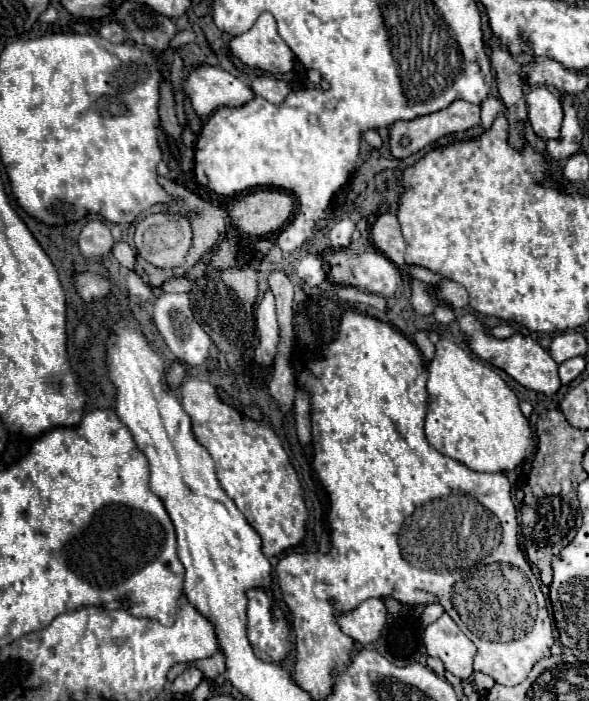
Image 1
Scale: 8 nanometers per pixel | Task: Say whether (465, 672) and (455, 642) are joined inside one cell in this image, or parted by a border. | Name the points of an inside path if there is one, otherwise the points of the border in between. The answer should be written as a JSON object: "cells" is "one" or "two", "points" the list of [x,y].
{"cells":"one","points":[[460,657]]}

